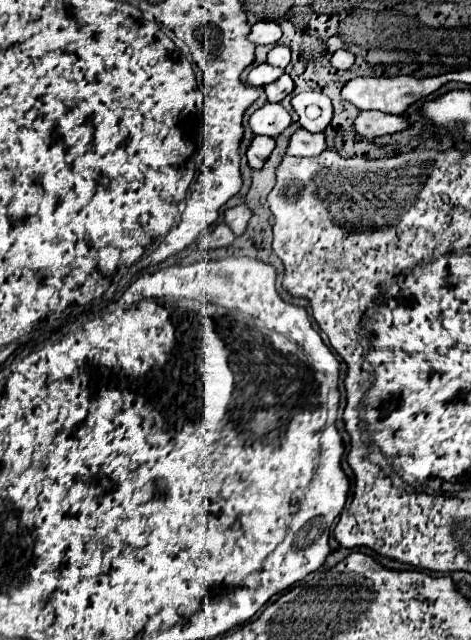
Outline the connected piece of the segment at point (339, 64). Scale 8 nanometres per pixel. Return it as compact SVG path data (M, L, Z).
M335 51L331 57L331 65L337 69L343 69L343 71L353 67L353 63L355 63L355 55L349 51Z

